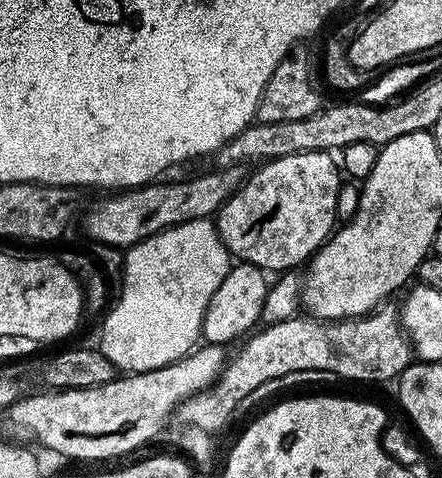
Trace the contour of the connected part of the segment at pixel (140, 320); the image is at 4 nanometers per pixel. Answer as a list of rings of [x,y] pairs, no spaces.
[[[210,218],[184,222],[168,234],[150,236],[131,252],[130,275],[122,278],[122,293],[114,309],[112,304],[105,313],[100,343],[101,352],[126,374],[175,364],[194,351],[202,334],[204,310],[232,267],[231,254]]]

